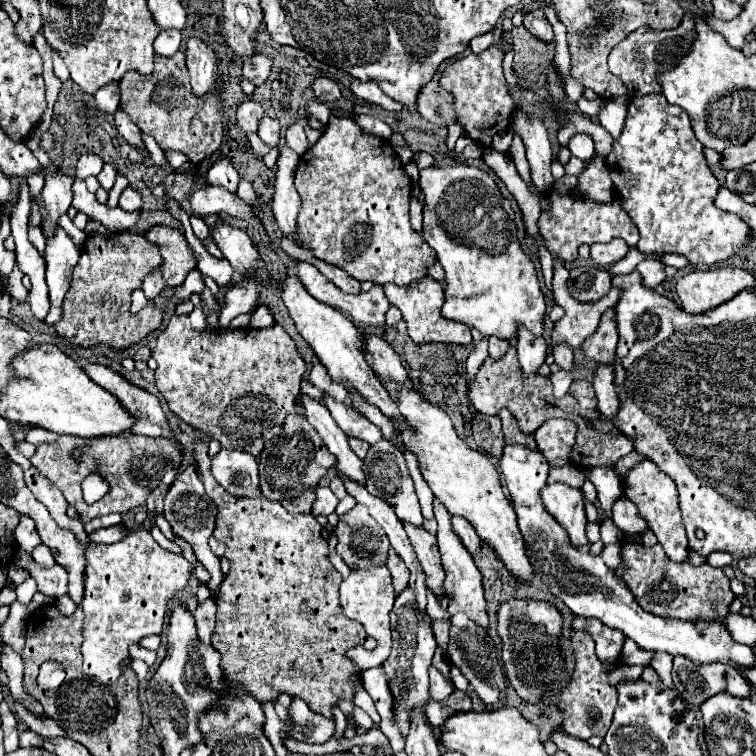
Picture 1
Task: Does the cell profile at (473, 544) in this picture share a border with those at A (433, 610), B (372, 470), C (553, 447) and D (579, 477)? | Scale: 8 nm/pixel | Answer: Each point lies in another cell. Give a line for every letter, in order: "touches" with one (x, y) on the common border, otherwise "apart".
A: apart
B: apart
C: apart
D: apart

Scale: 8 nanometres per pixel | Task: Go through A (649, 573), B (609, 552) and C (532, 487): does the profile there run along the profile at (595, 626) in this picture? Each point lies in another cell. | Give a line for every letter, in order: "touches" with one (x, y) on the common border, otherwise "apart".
A: apart
B: apart
C: touches (602, 623)

